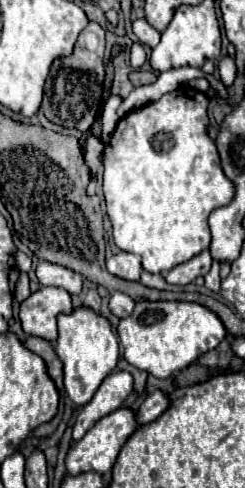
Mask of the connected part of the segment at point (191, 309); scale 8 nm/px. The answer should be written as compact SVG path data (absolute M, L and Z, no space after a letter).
M137 302L135 310L131 316L123 318L117 326L117 334L119 334L119 344L123 348L123 358L127 352L127 362L135 368L147 370L149 374L153 374L155 378L169 378L173 372L179 372L183 368L187 368L189 364L193 364L201 354L213 350L219 346L219 342L227 336L227 330L221 322L221 318L211 312L207 306L197 304L197 302Z

